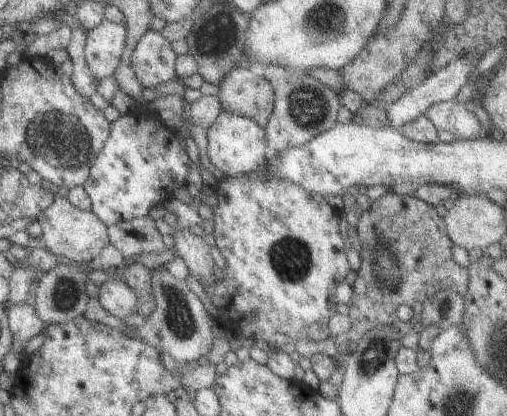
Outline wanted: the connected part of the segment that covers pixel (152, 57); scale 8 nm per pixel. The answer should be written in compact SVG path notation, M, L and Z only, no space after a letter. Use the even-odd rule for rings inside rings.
M147 30L137 40L130 55L130 68L135 79L141 86L157 87L159 84L171 81L176 77L175 62L178 56L171 49L170 43L159 35L159 32Z

